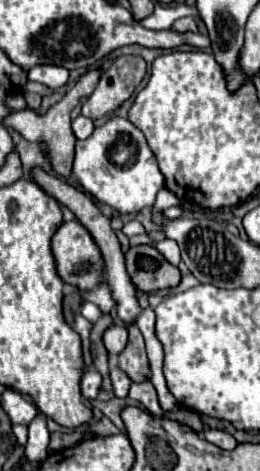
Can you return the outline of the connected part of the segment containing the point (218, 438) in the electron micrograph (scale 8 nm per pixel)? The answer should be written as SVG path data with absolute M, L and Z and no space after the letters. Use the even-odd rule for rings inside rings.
M214 429L204 431L204 439L210 441L210 443L214 443L214 445L218 445L220 449L232 449L230 443L236 445L236 441L234 441L228 433L224 433L224 431L214 431ZM226 445L228 445L228 447L226 447Z

